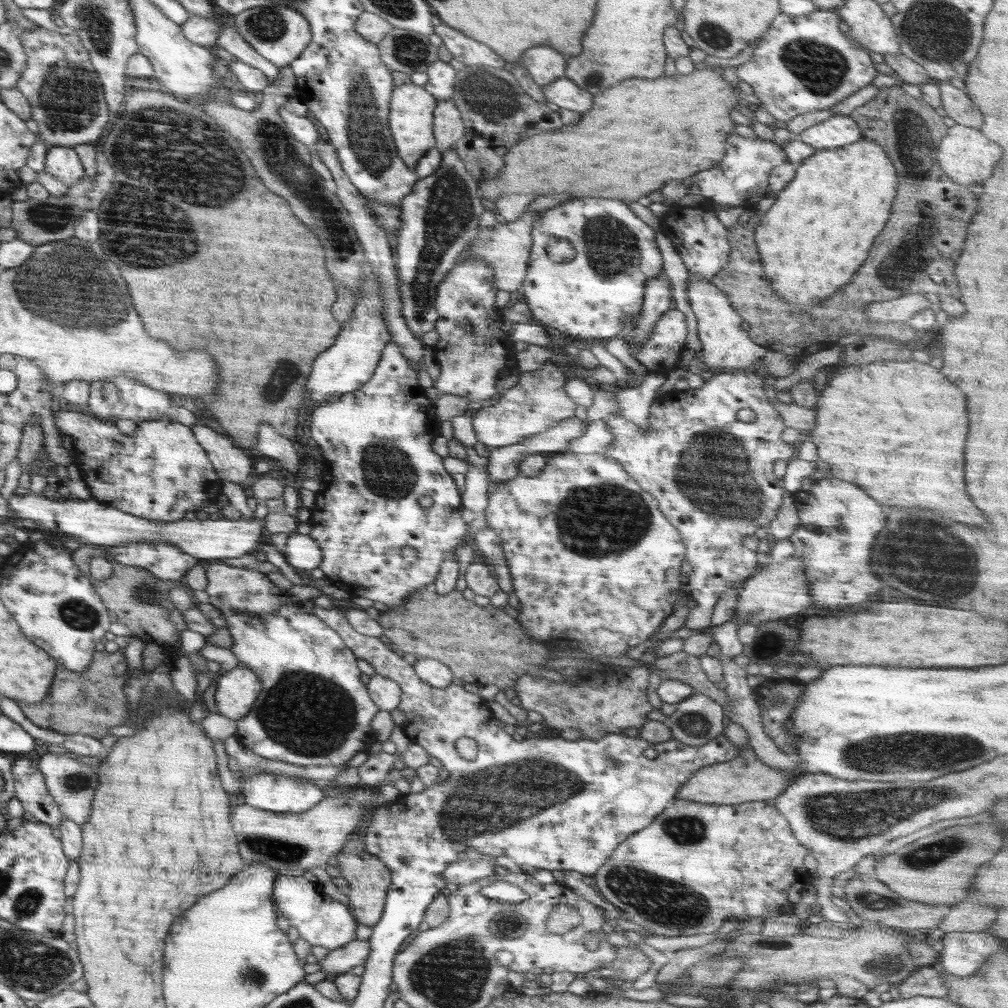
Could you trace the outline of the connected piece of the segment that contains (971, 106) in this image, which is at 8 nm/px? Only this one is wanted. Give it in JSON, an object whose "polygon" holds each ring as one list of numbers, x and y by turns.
{"polygon":[[949,81,937,83,940,88,941,107,944,108,946,114,957,124,979,130,983,125,984,116,967,93,954,87]]}

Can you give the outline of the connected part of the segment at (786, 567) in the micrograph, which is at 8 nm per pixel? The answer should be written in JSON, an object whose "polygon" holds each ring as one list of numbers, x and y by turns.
{"polygon":[[790,556,782,560,761,566,754,575,752,575,737,593,736,610,734,620,740,627,748,622,760,624,768,620,782,620,788,616,794,616,802,612,804,608,811,608,812,598,808,592,808,580,804,576,804,564,802,556]]}

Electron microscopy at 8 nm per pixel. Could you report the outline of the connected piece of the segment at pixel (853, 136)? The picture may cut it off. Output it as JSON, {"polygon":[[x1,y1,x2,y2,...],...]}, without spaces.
{"polygon":[[834,114,821,124,810,126,799,134,800,140,818,151,854,144,863,138,860,128,848,115]]}

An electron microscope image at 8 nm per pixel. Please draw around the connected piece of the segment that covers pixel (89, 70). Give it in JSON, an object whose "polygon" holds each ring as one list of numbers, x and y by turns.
{"polygon":[[34,25,20,26,17,34,27,53,27,70,16,88,31,103,31,118,38,124,40,140,48,148,73,148,76,144,98,140,110,120,110,108,102,98,102,86,91,63,91,54,79,36,60,34]]}

